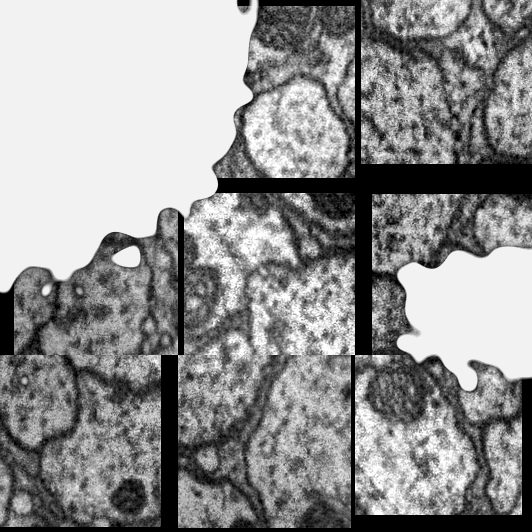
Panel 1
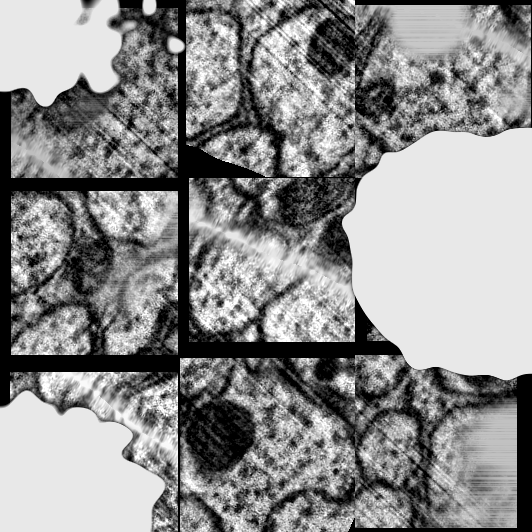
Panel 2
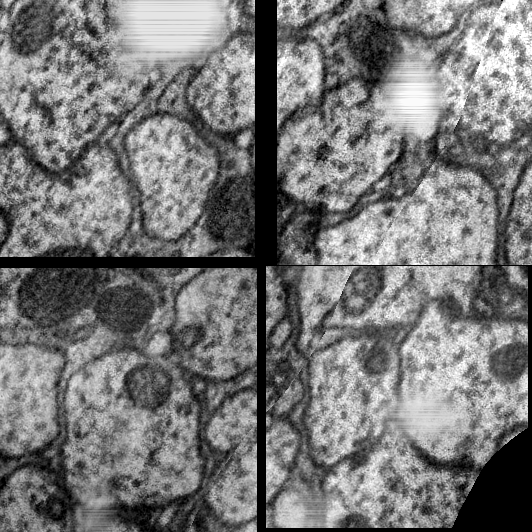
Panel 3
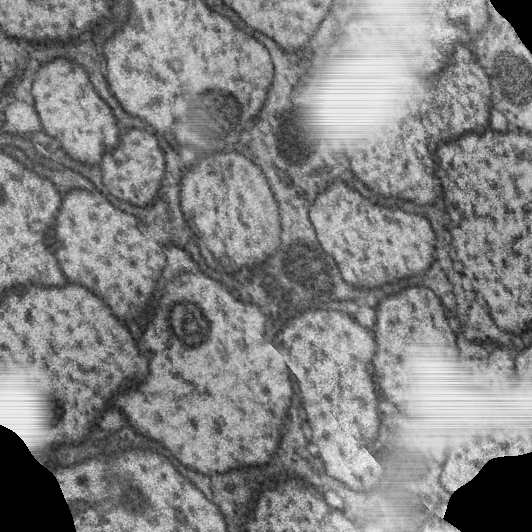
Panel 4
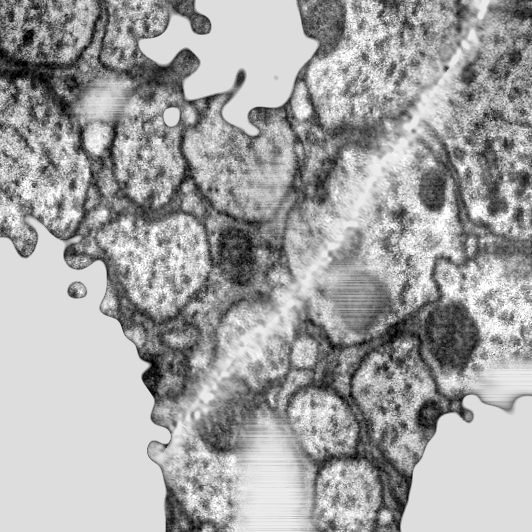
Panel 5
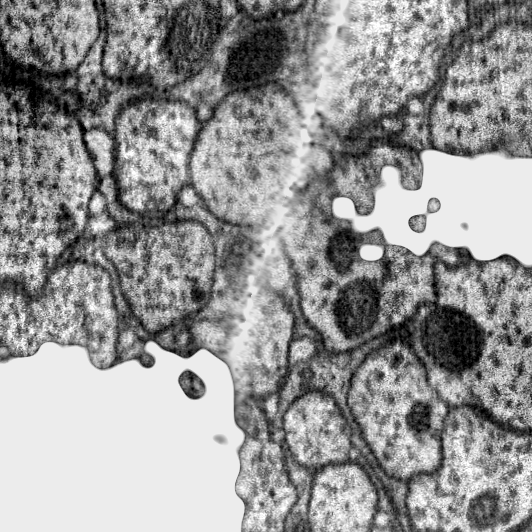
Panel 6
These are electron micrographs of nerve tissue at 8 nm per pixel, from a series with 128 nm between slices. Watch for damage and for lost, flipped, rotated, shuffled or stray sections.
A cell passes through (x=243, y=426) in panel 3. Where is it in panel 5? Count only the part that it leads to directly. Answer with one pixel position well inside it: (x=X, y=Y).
(x=322, y=421)

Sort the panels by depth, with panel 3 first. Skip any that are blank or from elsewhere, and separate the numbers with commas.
3, 4, 1, 5, 6, 2

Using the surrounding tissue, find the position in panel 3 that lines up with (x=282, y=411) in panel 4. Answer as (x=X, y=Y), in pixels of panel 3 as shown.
(x=378, y=208)

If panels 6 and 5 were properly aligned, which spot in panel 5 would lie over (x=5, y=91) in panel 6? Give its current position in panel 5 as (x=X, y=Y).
(x=3, y=89)

